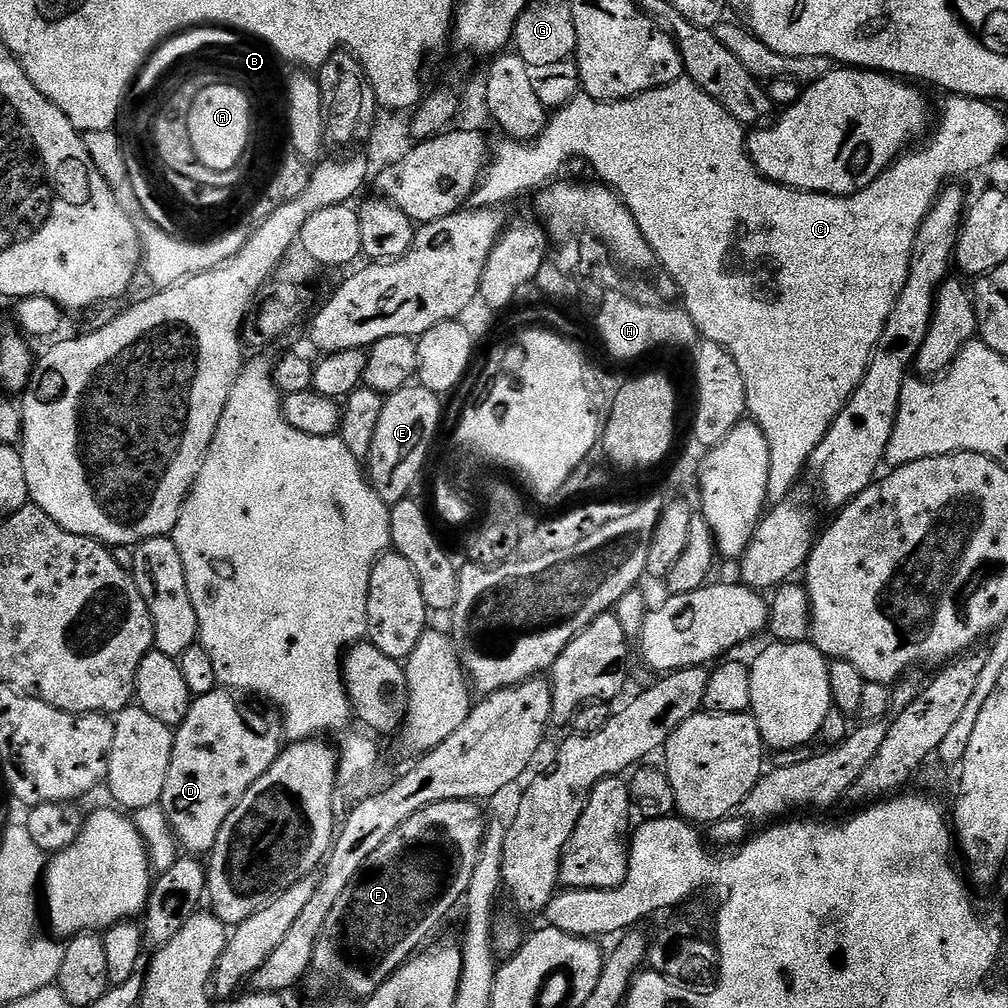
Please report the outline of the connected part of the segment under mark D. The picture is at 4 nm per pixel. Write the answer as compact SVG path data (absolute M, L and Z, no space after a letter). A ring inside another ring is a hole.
M217 686L212 693L195 697L188 705L186 718L174 732L170 774L166 774L166 787L162 790L159 805L164 809L179 847L188 854L211 853L218 830L222 830L222 822L226 822L230 810L242 802L246 790L250 790L250 786L254 786L254 782L258 782L258 778L274 766L286 740L279 715L267 716L248 704L239 704L235 699L239 700L223 686Z

